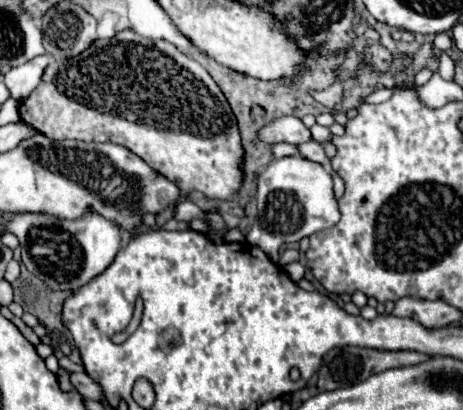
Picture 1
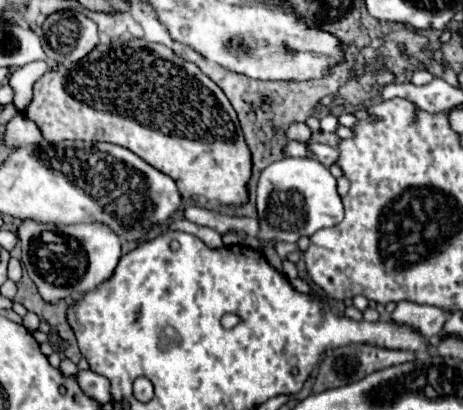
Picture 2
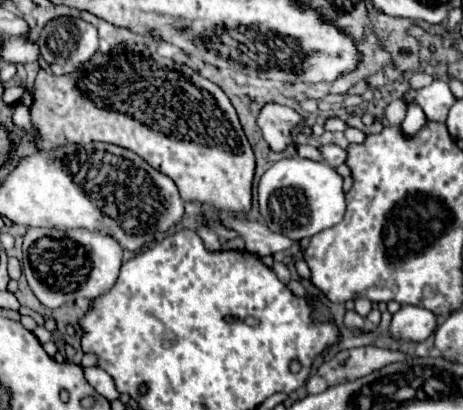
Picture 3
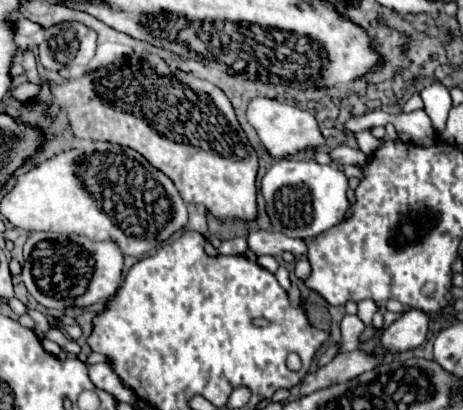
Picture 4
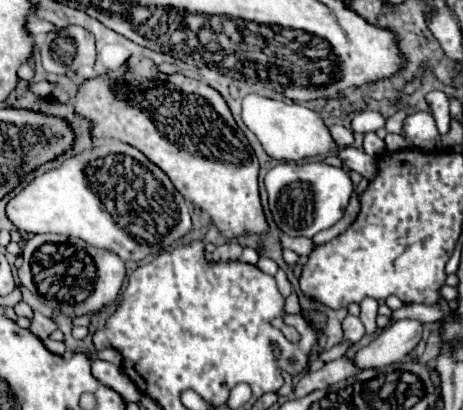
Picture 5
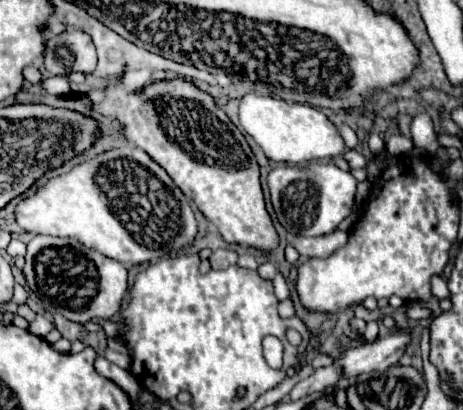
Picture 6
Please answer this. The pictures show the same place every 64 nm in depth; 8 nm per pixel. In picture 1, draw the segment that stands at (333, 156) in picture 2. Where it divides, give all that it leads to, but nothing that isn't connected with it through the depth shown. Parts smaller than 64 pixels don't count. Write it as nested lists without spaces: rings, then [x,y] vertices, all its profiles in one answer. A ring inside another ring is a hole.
[[[310,140],[310,142],[304,142],[304,144],[298,144],[298,154],[306,160],[312,160],[312,162],[318,162],[318,164],[324,164],[328,158],[324,156],[324,150],[322,150],[322,144]]]

